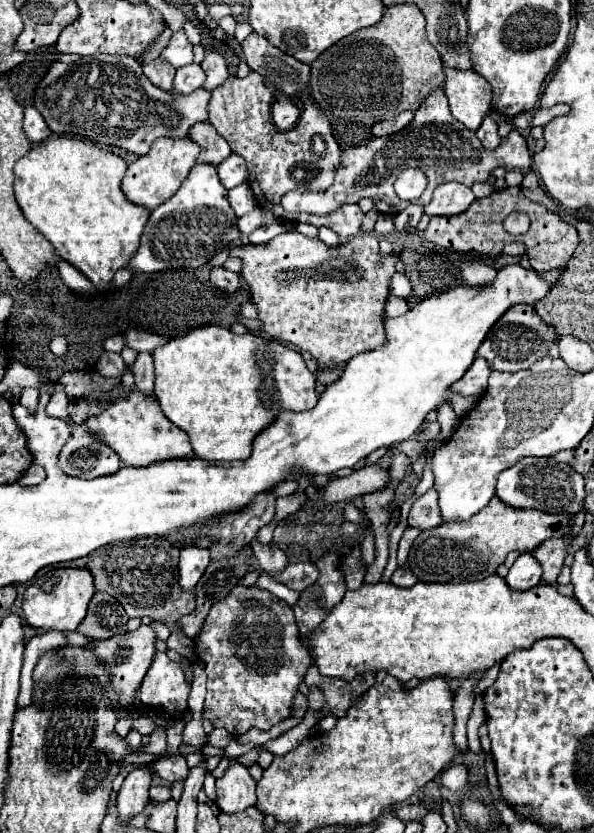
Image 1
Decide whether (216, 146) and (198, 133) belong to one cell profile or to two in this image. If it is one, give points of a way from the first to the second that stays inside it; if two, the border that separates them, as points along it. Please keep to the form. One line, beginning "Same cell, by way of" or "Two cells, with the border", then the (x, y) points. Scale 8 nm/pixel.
Same cell, by way of (211, 136)

